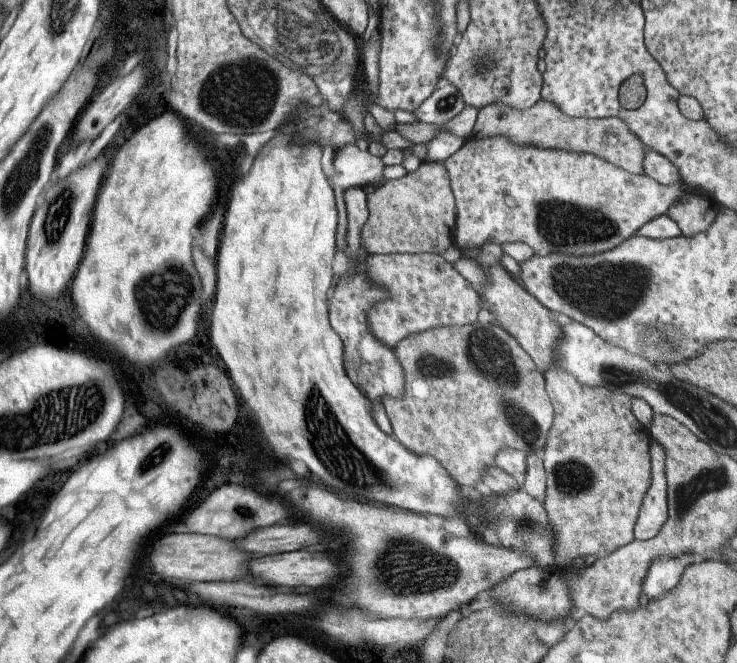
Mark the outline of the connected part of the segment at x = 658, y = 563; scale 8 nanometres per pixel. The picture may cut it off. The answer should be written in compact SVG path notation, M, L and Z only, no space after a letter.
M681 554L677 558L655 558L649 568L647 574L641 582L641 592L648 600L657 600L659 596L663 596L665 592L673 590L683 574L683 570L693 564L695 556L691 554Z

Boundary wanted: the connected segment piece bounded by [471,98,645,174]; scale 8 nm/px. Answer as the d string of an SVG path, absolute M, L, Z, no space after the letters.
M539 98L537 103L525 110L509 108L501 103L489 103L477 111L477 118L471 130L471 138L487 140L496 136L505 136L511 144L525 148L543 148L543 150L563 150L577 154L591 154L618 166L631 174L643 174L643 150L641 140L627 128L627 124L619 118L587 119L583 117L565 116L551 102Z

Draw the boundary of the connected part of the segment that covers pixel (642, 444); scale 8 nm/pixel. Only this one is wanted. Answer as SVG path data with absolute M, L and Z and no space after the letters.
M547 369L542 372L544 389L553 409L553 428L547 430L545 448L540 454L545 472L543 508L553 528L555 569L570 567L573 560L595 556L603 558L634 539L633 526L645 490L649 488L648 428L631 414L628 395L607 388L581 386L567 372Z

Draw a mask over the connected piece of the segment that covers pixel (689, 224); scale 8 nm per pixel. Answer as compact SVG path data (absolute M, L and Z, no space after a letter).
M686 186L690 191L671 204L666 214L677 224L681 235L693 236L705 232L713 222L719 206L711 197Z

